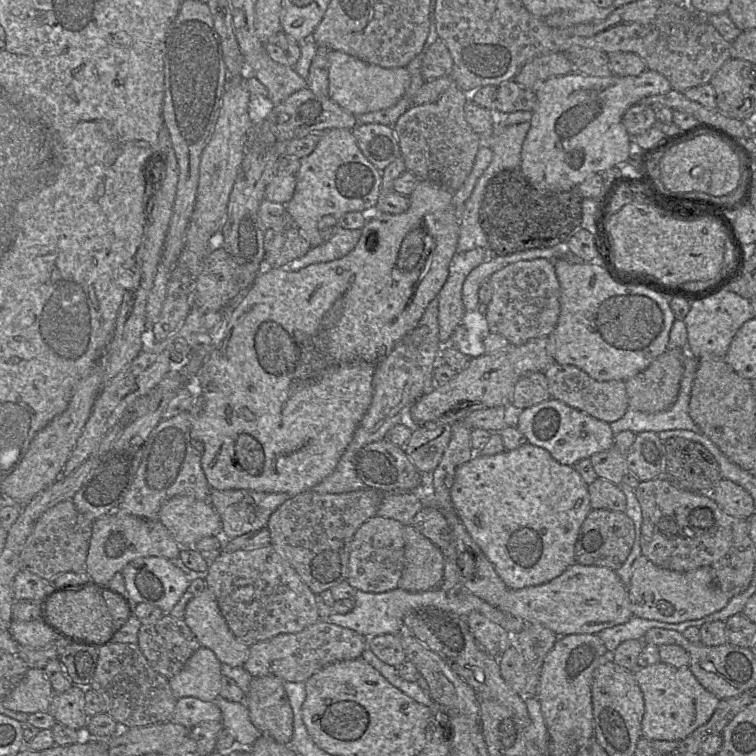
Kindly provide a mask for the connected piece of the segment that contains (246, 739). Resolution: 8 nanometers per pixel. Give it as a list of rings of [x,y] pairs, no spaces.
[[[222,697],[214,701],[221,710],[224,728],[232,732],[239,748],[248,748],[254,744],[262,733],[250,719],[245,702],[231,702]]]

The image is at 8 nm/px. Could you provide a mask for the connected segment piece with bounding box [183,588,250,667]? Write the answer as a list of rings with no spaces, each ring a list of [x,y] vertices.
[[[206,588],[189,601],[183,619],[201,646],[212,650],[221,664],[244,665],[250,647],[234,636],[211,590]]]

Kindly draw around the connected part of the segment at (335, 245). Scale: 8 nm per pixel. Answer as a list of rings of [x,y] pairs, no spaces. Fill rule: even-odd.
[[[336,226],[336,232],[331,239],[318,246],[313,246],[309,251],[291,262],[286,268],[299,270],[310,264],[329,262],[347,255],[358,243],[362,229],[346,229]]]

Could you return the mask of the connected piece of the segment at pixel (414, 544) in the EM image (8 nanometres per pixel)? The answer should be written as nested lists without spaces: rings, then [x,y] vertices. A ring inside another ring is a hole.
[[[412,525],[404,527],[404,568],[398,587],[409,592],[423,592],[440,585],[444,557],[438,546]]]

